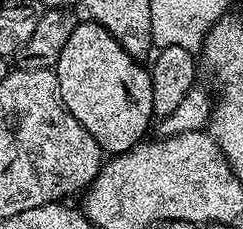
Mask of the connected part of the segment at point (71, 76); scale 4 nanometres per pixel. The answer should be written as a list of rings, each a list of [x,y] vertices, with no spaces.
[[[91,19],[85,22],[85,25],[84,22],[77,24],[70,39],[66,39],[66,47],[62,47],[62,55],[58,55],[58,63],[54,67],[60,88],[60,102],[68,108],[70,115],[74,115],[74,119],[78,119],[78,123],[82,123],[82,127],[86,127],[86,131],[90,131],[90,135],[94,135],[105,154],[130,152],[145,140],[144,132],[147,131],[148,124],[151,121],[153,124],[154,121],[152,74],[139,60],[123,50],[117,39],[110,35],[110,31]]]

